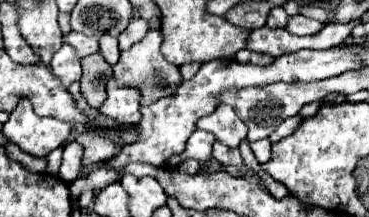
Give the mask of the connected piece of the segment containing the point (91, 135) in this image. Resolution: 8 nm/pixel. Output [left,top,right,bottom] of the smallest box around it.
[75,131,117,165]

